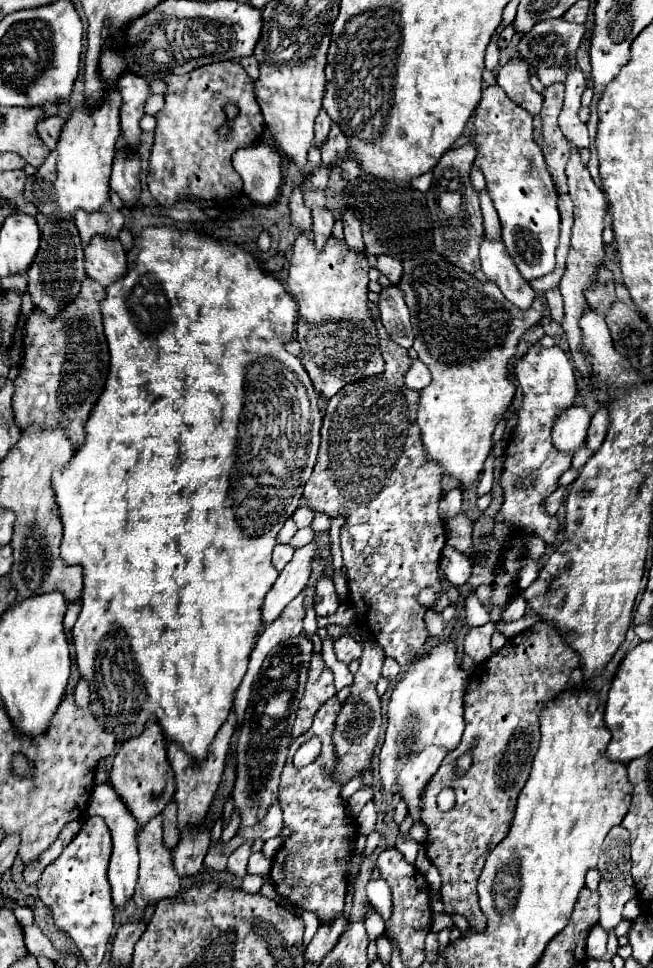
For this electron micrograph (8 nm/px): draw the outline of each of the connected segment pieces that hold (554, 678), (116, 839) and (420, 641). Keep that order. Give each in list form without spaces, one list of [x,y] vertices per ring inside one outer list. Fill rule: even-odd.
[[[534,624],[532,628],[508,638],[506,646],[492,654],[488,660],[480,662],[474,672],[470,674],[470,682],[464,694],[464,734],[462,742],[456,750],[452,750],[440,764],[438,772],[434,774],[432,782],[424,790],[422,798],[422,822],[428,830],[426,838],[426,854],[430,862],[440,870],[442,876],[442,902],[444,912],[462,914],[470,926],[476,930],[484,928],[484,914],[478,904],[478,876],[482,872],[488,852],[508,834],[512,814],[516,808],[516,798],[530,774],[530,766],[540,742],[540,710],[554,700],[562,690],[568,688],[568,680],[578,666],[578,656],[570,646],[566,646],[560,634],[550,624]],[[464,752],[472,752],[472,766],[464,776],[454,776],[454,760]],[[444,788],[454,788],[456,792],[456,806],[448,812],[440,812],[436,806],[436,796]]]
[[[96,784],[94,786],[92,796],[88,800],[88,806],[86,806],[86,814],[88,816],[102,816],[106,820],[110,832],[112,832],[114,850],[112,850],[112,858],[110,858],[108,880],[110,880],[110,886],[112,886],[112,902],[114,902],[116,908],[122,908],[126,902],[132,900],[136,880],[138,880],[138,850],[136,850],[138,824],[132,818],[132,814],[128,814],[128,808],[120,802],[120,798],[116,798],[116,792],[108,784]]]
[[[376,320],[376,328],[384,372],[344,386],[344,390],[328,400],[320,430],[320,452],[312,476],[306,482],[304,498],[316,512],[344,516],[340,544],[344,568],[348,570],[350,602],[358,610],[356,620],[368,626],[386,656],[394,658],[400,666],[408,666],[422,652],[428,640],[424,622],[428,608],[418,602],[418,594],[424,588],[434,588],[436,594],[442,594],[438,576],[440,552],[446,544],[444,522],[438,516],[442,476],[436,474],[436,466],[424,458],[424,448],[420,448],[420,428],[416,424],[418,392],[404,386],[404,374],[412,366],[412,358],[408,356],[408,350],[388,338],[380,320]]]

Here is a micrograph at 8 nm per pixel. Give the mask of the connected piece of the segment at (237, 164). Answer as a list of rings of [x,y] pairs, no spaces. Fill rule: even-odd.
[[[256,144],[240,148],[232,156],[232,166],[244,182],[244,194],[256,204],[272,204],[280,194],[280,154],[266,146]]]

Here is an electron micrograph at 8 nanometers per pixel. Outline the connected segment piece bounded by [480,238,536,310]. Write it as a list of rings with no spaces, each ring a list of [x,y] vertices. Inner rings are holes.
[[[484,238],[480,246],[480,262],[482,262],[482,272],[486,274],[486,278],[500,288],[506,300],[510,300],[520,310],[530,308],[536,294],[516,270],[512,258],[508,258],[508,252],[504,250],[502,240],[492,242]]]

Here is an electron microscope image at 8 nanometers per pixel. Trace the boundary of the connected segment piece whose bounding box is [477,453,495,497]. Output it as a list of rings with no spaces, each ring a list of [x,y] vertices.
[[[490,453],[484,462],[483,474],[477,485],[477,494],[479,497],[492,490],[494,481],[494,461],[495,457]]]

